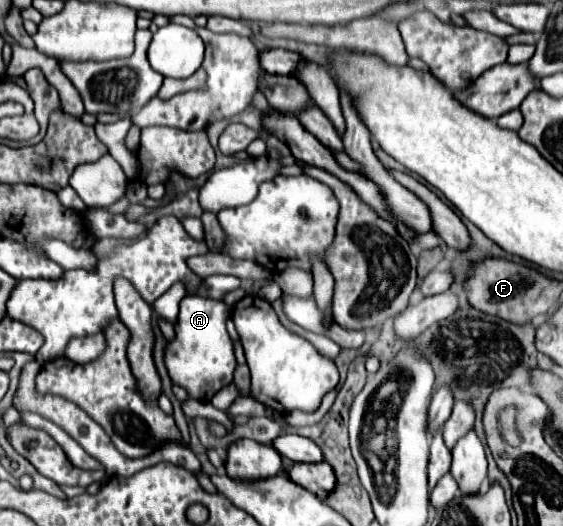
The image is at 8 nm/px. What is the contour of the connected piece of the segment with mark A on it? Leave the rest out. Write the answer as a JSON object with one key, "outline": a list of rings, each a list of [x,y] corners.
{"outline":[[[185,296],[179,304],[179,318],[175,324],[175,340],[165,348],[165,366],[173,384],[183,386],[195,400],[211,400],[225,384],[233,382],[237,368],[233,342],[227,334],[227,320],[233,308],[203,296]]]}

